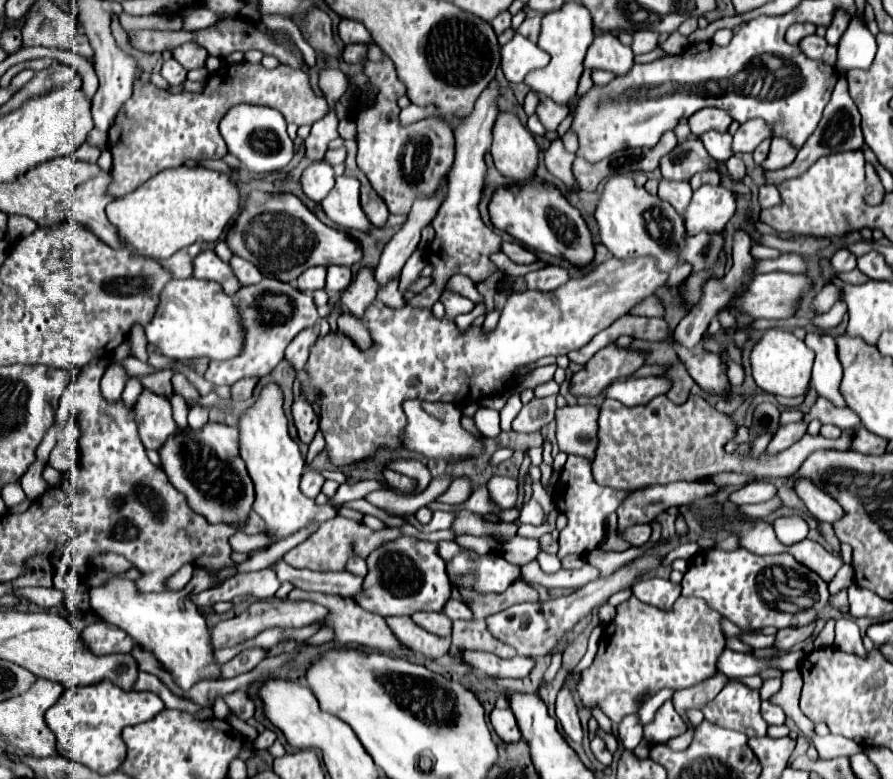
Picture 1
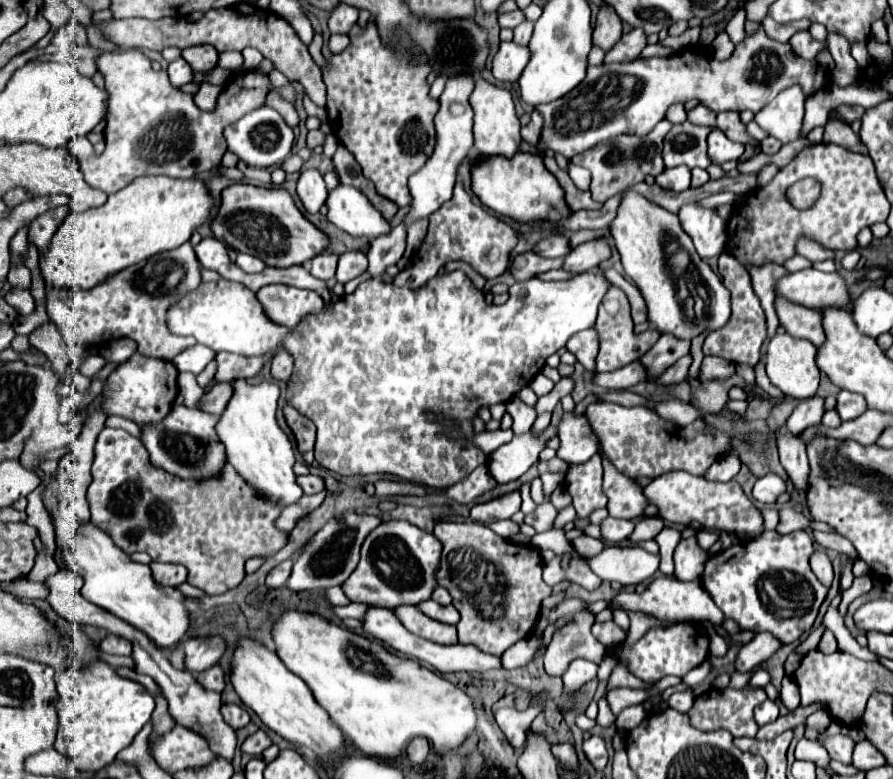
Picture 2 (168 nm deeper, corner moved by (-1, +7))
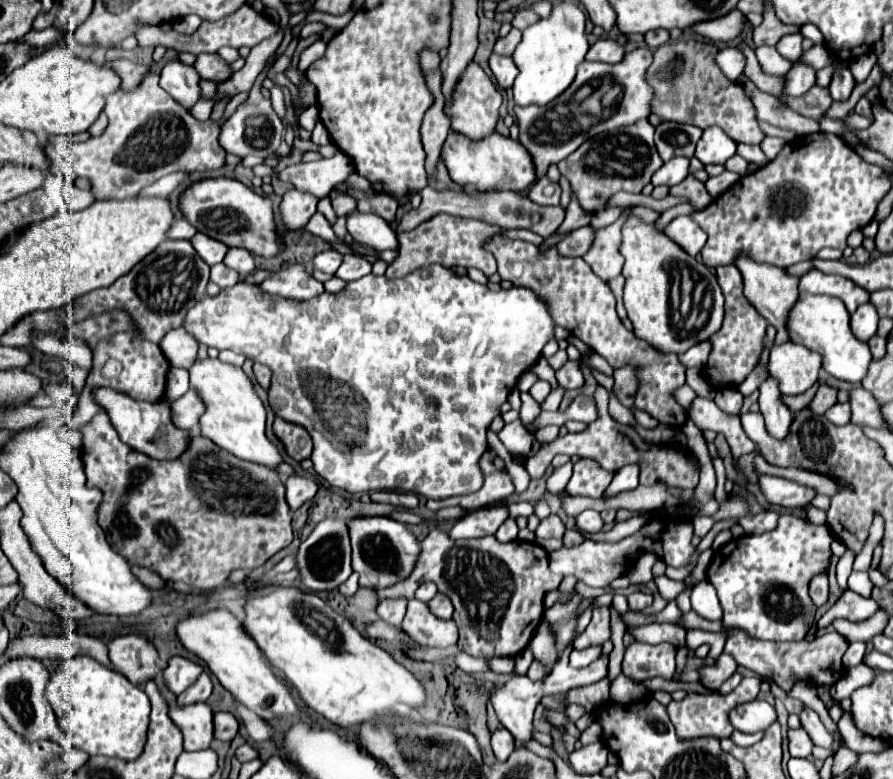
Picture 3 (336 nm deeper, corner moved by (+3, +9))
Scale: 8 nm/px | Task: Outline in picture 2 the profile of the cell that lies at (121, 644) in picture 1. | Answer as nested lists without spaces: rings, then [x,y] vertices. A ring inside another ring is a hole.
[[[107,634],[105,638],[101,638],[101,644],[99,644],[101,652],[117,654],[117,656],[131,656],[131,648],[133,646],[129,644],[129,640],[115,636],[115,634]]]

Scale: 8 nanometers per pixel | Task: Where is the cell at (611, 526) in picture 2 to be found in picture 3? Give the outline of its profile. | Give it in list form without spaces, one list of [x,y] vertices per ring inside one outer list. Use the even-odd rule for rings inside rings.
[[[585,510],[585,512],[581,512],[581,514],[575,518],[575,524],[577,524],[579,530],[591,532],[591,534],[595,534],[595,532],[599,532],[599,530],[603,528],[603,520],[601,520],[599,512],[595,512],[595,510]]]

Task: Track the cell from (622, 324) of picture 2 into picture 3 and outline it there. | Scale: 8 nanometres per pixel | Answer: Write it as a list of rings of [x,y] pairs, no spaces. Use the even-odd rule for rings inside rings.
[[[493,234],[485,242],[485,250],[489,250],[499,266],[499,276],[503,280],[511,280],[515,286],[529,288],[539,294],[555,320],[555,324],[567,328],[575,338],[583,340],[591,350],[601,354],[613,368],[633,366],[639,387],[635,396],[634,407],[657,418],[661,424],[671,428],[681,428],[687,420],[687,410],[675,402],[671,396],[675,388],[685,384],[685,366],[679,362],[677,354],[661,354],[653,350],[647,342],[635,338],[619,320],[615,312],[615,296],[607,282],[601,282],[583,262],[583,258],[567,258],[555,252],[539,252],[537,246],[511,240],[505,234]]]

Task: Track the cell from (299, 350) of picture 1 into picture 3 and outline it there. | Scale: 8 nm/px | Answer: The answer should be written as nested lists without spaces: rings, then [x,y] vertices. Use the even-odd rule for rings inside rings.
[[[253,364],[253,372],[255,372],[255,378],[257,378],[257,384],[261,388],[269,388],[269,382],[271,382],[271,370],[267,366],[261,366],[261,364]]]

